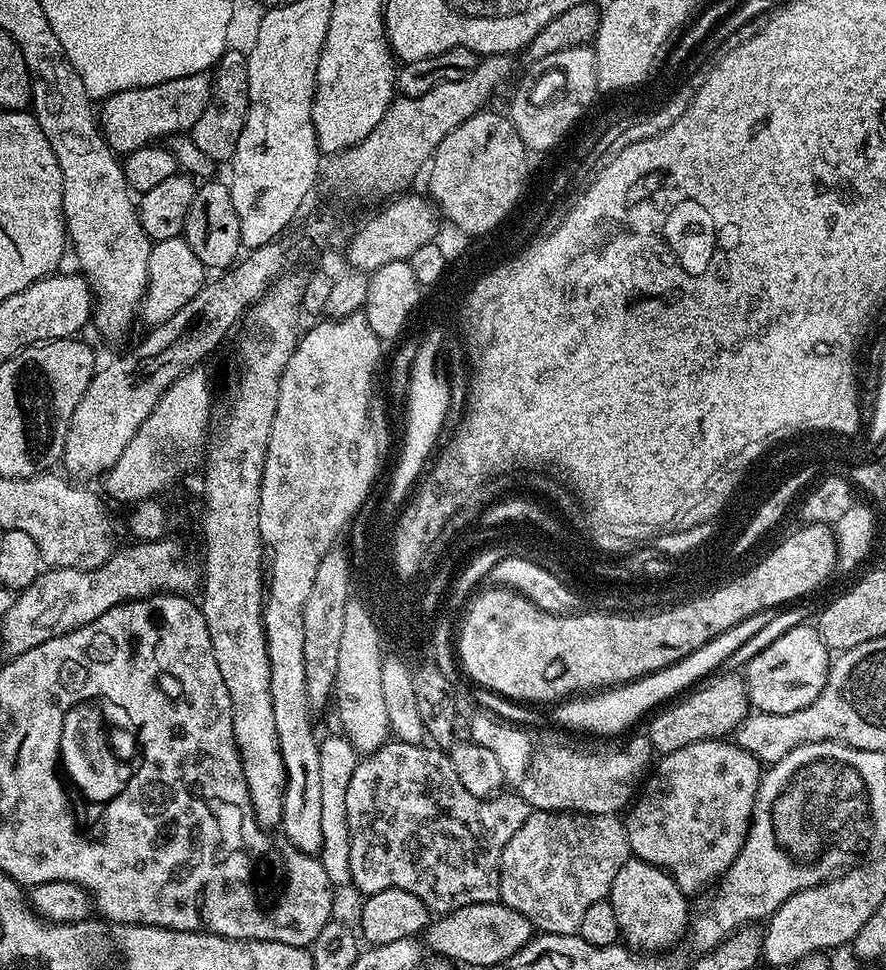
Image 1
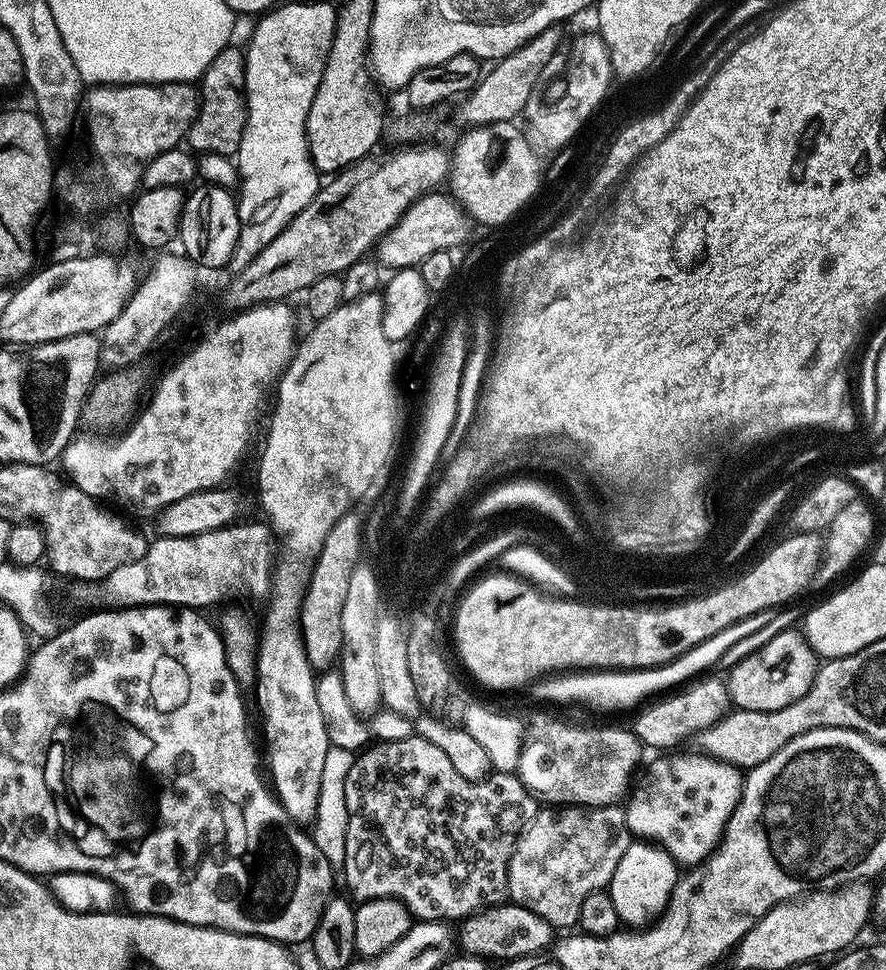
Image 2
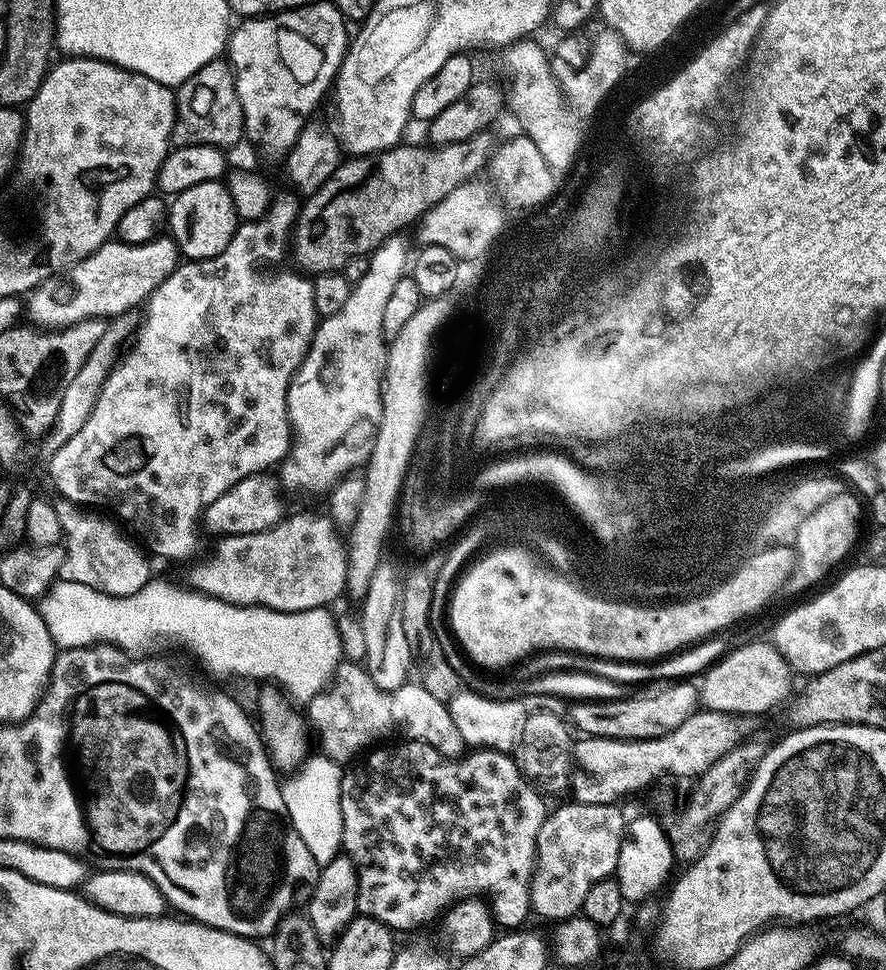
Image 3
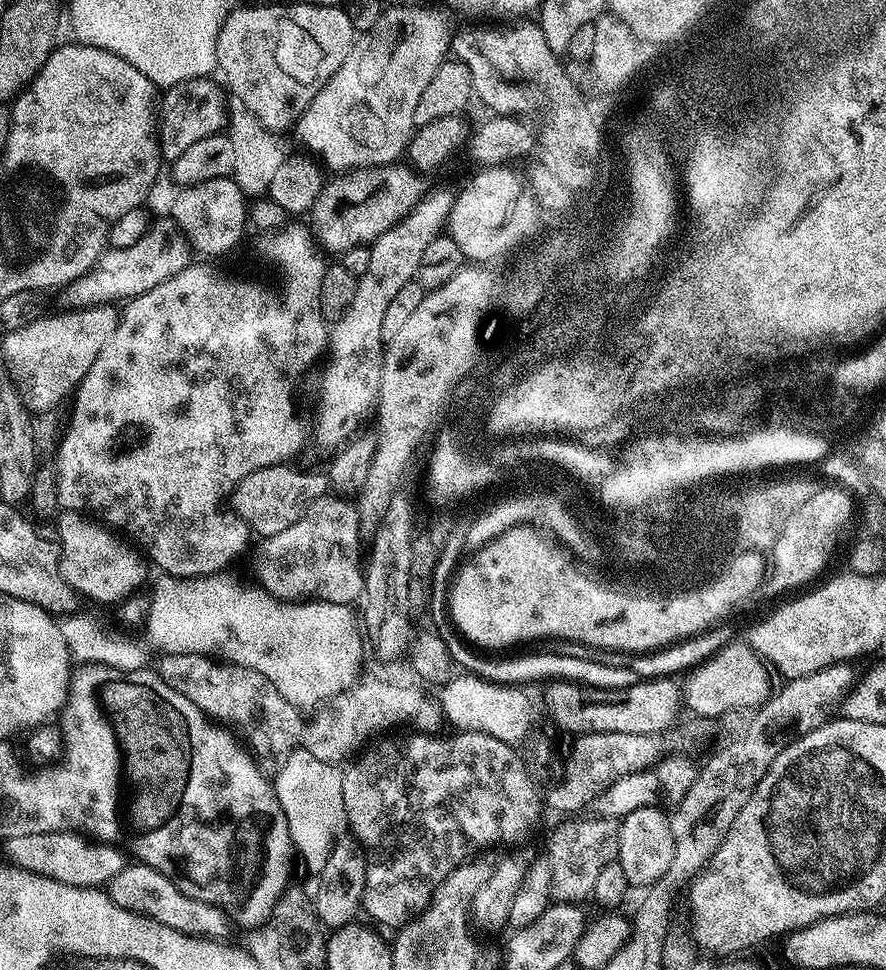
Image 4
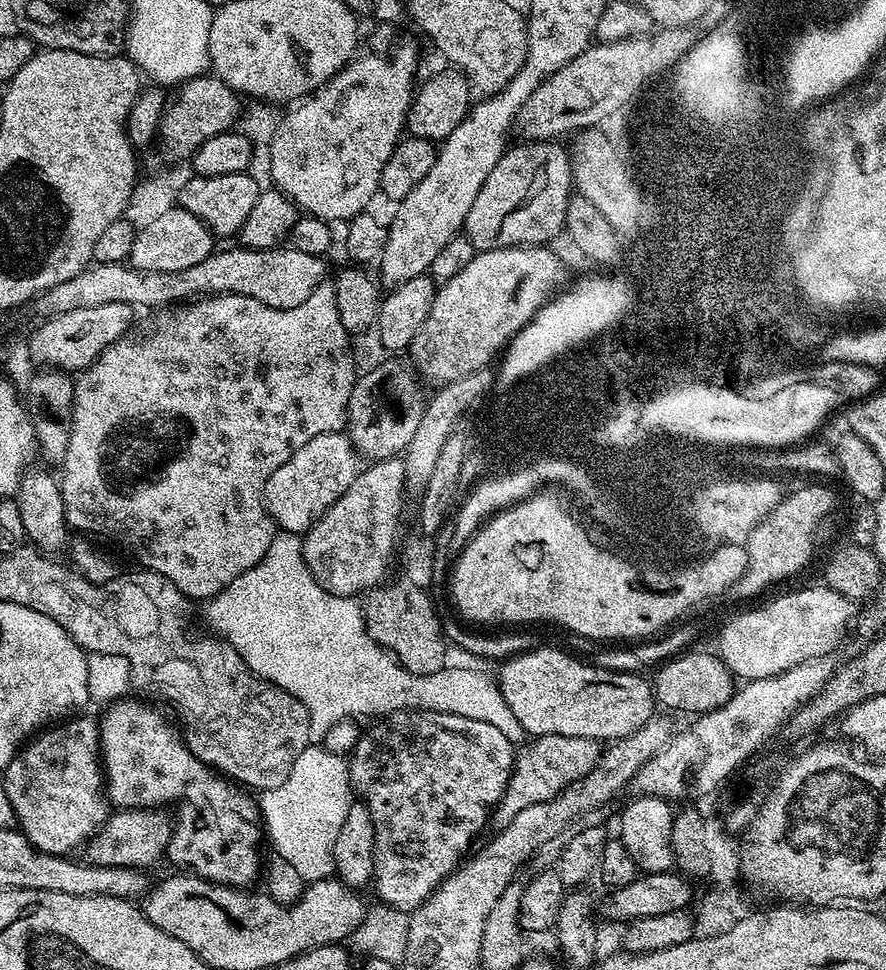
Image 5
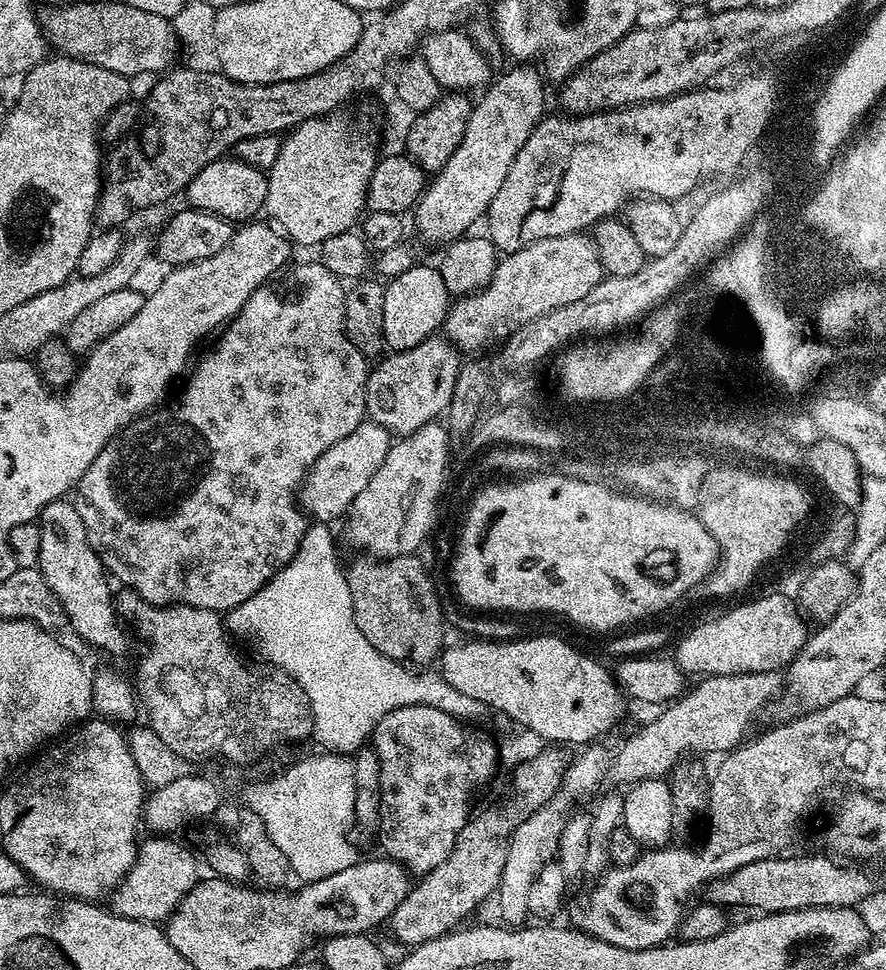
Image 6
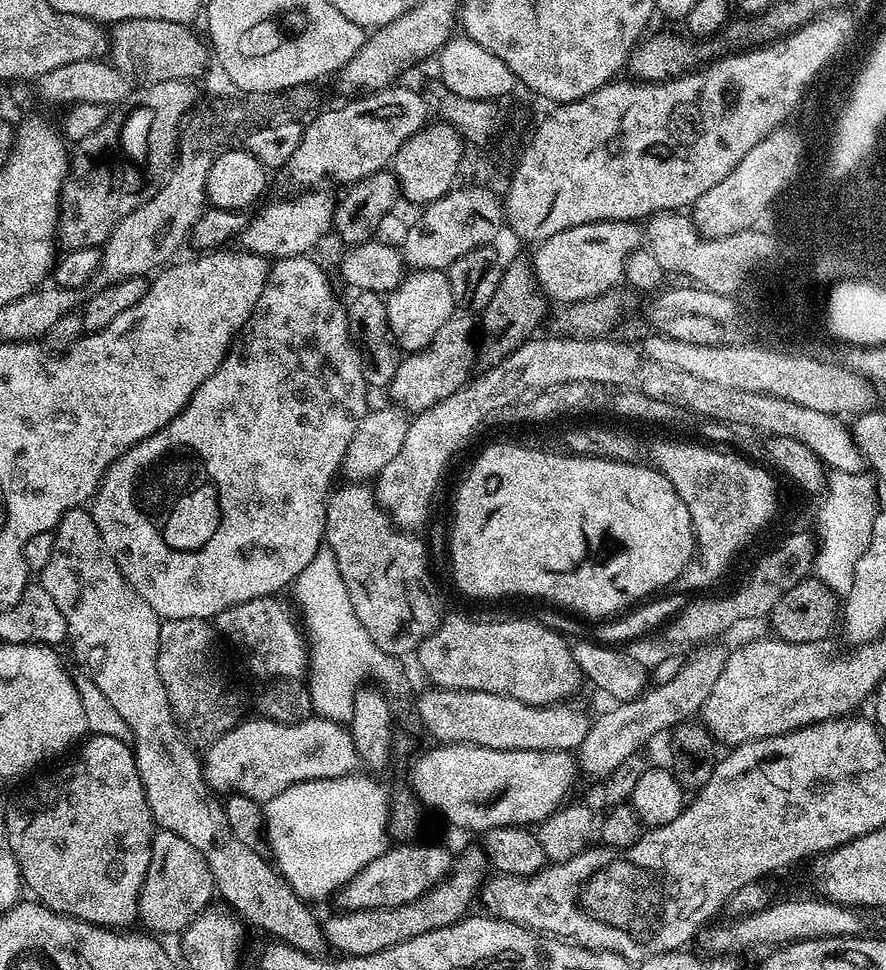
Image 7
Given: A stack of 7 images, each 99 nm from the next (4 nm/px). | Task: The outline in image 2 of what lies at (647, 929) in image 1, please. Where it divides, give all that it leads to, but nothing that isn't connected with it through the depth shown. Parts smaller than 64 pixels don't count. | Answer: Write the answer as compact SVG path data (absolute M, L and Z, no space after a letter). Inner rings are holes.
M633 842L626 854L622 854L622 862L618 862L618 870L614 870L614 878L609 882L606 891L610 898L614 898L614 906L617 907L620 919L625 925L648 926L664 913L664 907L676 889L677 879L678 865L667 850L651 842Z

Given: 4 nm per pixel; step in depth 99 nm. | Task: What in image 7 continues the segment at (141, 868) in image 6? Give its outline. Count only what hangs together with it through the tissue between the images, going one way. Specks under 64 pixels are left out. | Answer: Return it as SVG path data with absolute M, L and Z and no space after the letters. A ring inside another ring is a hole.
M157 831L152 838L150 870L146 870L138 898L139 923L144 923L143 927L152 934L183 933L189 922L213 903L212 896L214 900L214 885L206 858L202 858L186 838L178 838L173 832Z

